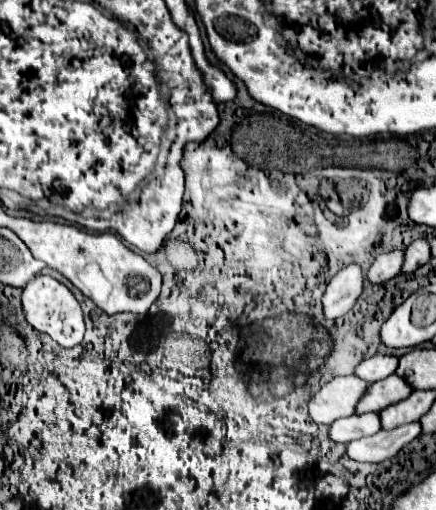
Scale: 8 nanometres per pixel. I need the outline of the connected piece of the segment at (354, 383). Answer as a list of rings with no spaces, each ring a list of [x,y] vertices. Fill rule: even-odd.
[[[354,375],[332,379],[310,399],[308,403],[310,417],[316,423],[334,423],[340,417],[354,415],[354,405],[358,405],[362,393],[366,393],[370,385],[372,383],[362,381],[360,377]]]

